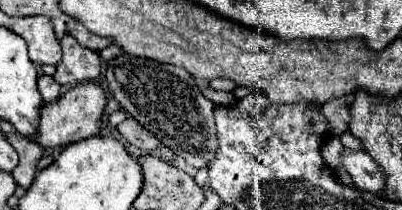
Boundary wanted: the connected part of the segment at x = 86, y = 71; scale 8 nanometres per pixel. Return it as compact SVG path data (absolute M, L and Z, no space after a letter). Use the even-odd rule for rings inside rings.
M63 36L63 58L57 64L55 80L61 86L75 86L81 82L89 82L101 74L99 54L77 44L73 36Z

